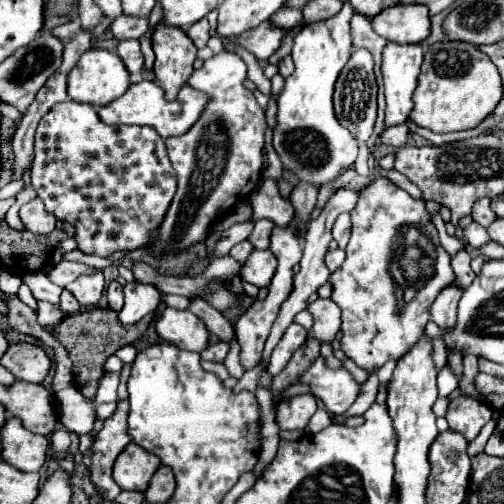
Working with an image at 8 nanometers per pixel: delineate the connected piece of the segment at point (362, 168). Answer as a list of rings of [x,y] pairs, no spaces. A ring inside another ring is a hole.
[[[361,144],[359,146],[358,157],[354,163],[356,172],[359,175],[364,176],[369,175],[368,158],[369,158],[369,148],[365,144]]]

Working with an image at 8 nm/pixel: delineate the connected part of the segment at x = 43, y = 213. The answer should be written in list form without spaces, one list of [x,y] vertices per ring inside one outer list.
[[[33,199],[29,203],[25,203],[19,211],[23,223],[27,225],[27,231],[37,233],[37,235],[47,235],[55,229],[55,217],[45,209],[45,205],[41,203],[41,199]]]

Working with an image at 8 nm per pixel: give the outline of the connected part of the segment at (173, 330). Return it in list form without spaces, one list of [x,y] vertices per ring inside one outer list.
[[[167,307],[159,315],[155,327],[159,337],[173,343],[177,349],[201,353],[209,345],[209,331],[205,323],[191,311]]]

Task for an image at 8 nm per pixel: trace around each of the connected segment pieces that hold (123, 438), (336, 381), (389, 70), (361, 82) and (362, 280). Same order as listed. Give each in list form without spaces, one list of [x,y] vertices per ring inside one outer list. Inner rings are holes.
[[[127,401],[117,403],[117,411],[109,419],[105,419],[105,425],[97,433],[93,447],[91,447],[93,449],[91,481],[105,491],[103,499],[107,499],[107,501],[113,501],[121,493],[119,485],[111,477],[111,469],[113,469],[117,455],[131,441],[129,433],[127,433],[127,411],[129,411]]]
[[[319,355],[313,361],[313,367],[309,367],[305,375],[301,375],[299,383],[309,385],[311,395],[321,399],[325,409],[335,415],[343,415],[353,405],[361,391],[361,385],[345,367],[339,369],[327,367],[323,355]]]
[[[389,43],[383,51],[383,81],[387,127],[405,123],[413,109],[413,91],[417,89],[417,79],[421,73],[423,51],[419,45],[399,45]]]
[[[355,49],[349,63],[341,69],[341,75],[335,83],[333,103],[337,121],[347,127],[359,143],[367,143],[377,119],[377,81],[373,73],[373,57],[367,49]]]
[[[377,177],[359,189],[359,201],[351,211],[351,221],[353,231],[345,249],[347,259],[335,273],[331,273],[329,279],[329,283],[333,283],[331,299],[343,313],[341,351],[357,367],[365,369],[371,375],[389,359],[397,361],[409,351],[413,343],[417,343],[429,321],[431,303],[443,287],[453,283],[455,275],[451,269],[451,257],[439,243],[437,229],[425,209],[425,201],[413,199],[407,191],[399,189],[389,179]],[[411,227],[417,227],[431,237],[437,257],[433,261],[433,277],[429,277],[421,289],[413,291],[409,301],[401,301],[401,287],[391,277],[389,267],[391,255],[397,249],[397,235],[403,233],[403,229]]]

